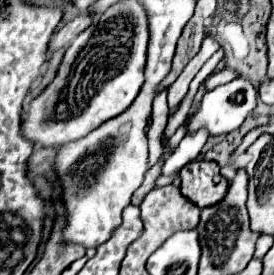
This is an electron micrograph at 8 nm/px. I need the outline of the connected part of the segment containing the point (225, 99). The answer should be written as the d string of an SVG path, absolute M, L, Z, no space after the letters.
M235 78L233 82L217 86L203 96L197 114L187 126L187 132L207 126L211 136L229 134L243 124L255 106L257 88L245 78Z

